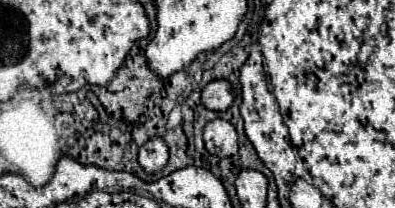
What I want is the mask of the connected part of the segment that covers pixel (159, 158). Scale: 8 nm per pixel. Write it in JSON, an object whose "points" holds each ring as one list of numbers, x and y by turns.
{"points":[[152,137,150,141,146,141,146,145,142,145,142,149,138,151,138,163,148,173,160,171,168,163,168,145,166,145,166,141,162,137]]}

